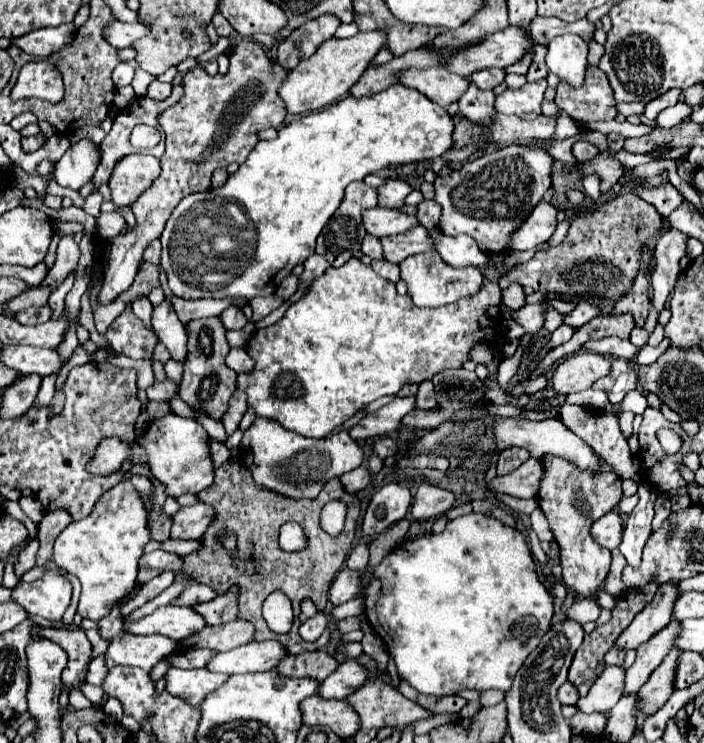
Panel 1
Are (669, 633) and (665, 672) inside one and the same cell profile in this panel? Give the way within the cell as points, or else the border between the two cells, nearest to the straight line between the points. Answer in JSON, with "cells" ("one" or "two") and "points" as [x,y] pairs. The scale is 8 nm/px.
{"cells":"two","points":[[636,694],[651,677],[655,668],[661,664],[663,658],[666,658],[667,654],[673,649]]}

